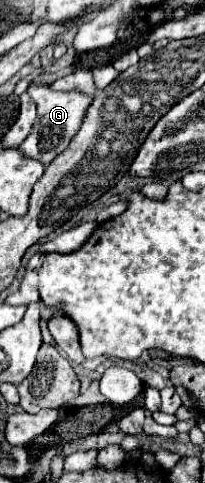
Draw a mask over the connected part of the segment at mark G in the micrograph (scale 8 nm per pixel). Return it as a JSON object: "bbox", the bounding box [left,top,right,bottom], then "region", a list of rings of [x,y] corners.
{"bbox":[18,86,94,166],"region":[[[30,86],[28,94],[32,96],[32,100],[38,106],[38,122],[32,128],[30,136],[18,146],[18,150],[24,156],[30,156],[32,160],[40,160],[44,166],[48,166],[60,152],[66,150],[72,136],[78,132],[82,118],[86,114],[90,102],[94,100],[94,96],[84,96],[80,92],[54,92],[46,86]]]}

